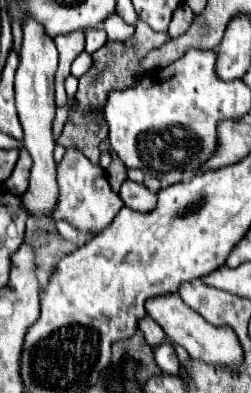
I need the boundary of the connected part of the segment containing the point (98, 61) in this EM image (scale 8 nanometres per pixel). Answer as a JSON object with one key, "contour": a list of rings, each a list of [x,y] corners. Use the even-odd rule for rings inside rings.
{"contour":[[[139,21],[137,31],[129,41],[107,41],[105,47],[101,47],[99,51],[93,53],[93,67],[79,79],[79,89],[75,95],[75,99],[83,99],[83,109],[79,105],[75,105],[71,109],[69,119],[63,127],[63,133],[57,143],[63,147],[79,147],[91,159],[91,163],[99,163],[99,155],[101,155],[99,145],[103,139],[107,139],[107,133],[109,133],[109,127],[103,119],[103,107],[105,107],[107,95],[115,89],[125,89],[125,87],[131,87],[133,83],[137,83],[137,79],[141,79],[141,75],[143,75],[141,61],[145,59],[145,55],[149,51],[161,47],[169,39],[171,37],[167,31],[157,33],[149,25]]]}

